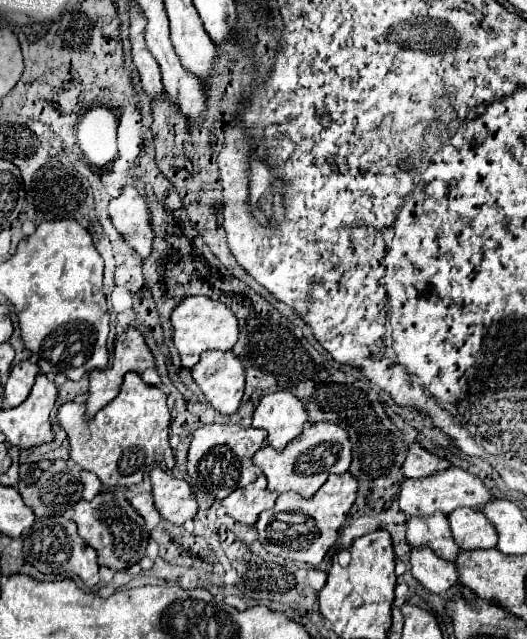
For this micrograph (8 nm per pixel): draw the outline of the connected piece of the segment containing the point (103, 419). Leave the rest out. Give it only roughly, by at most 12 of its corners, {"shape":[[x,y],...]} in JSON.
{"shape":[[127,373],[91,421],[65,403],[71,459],[105,487],[173,469],[167,395]]}

